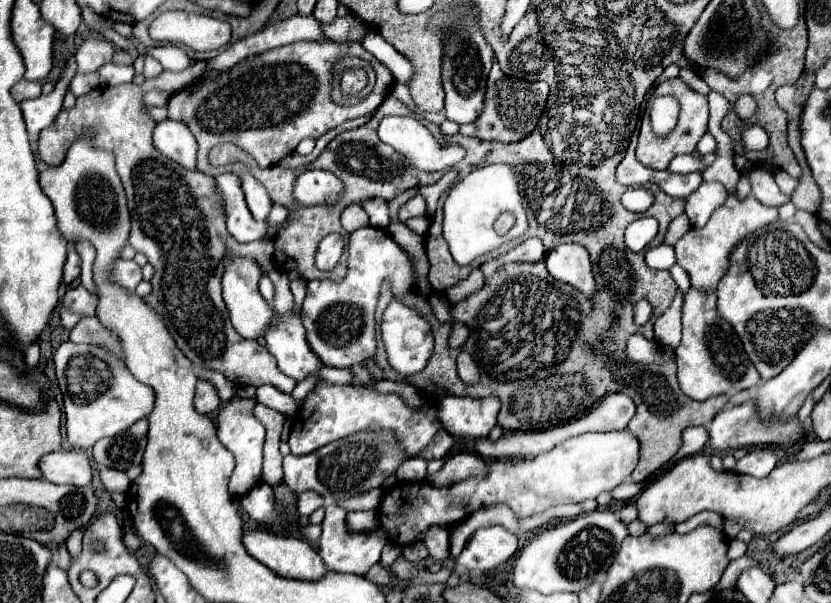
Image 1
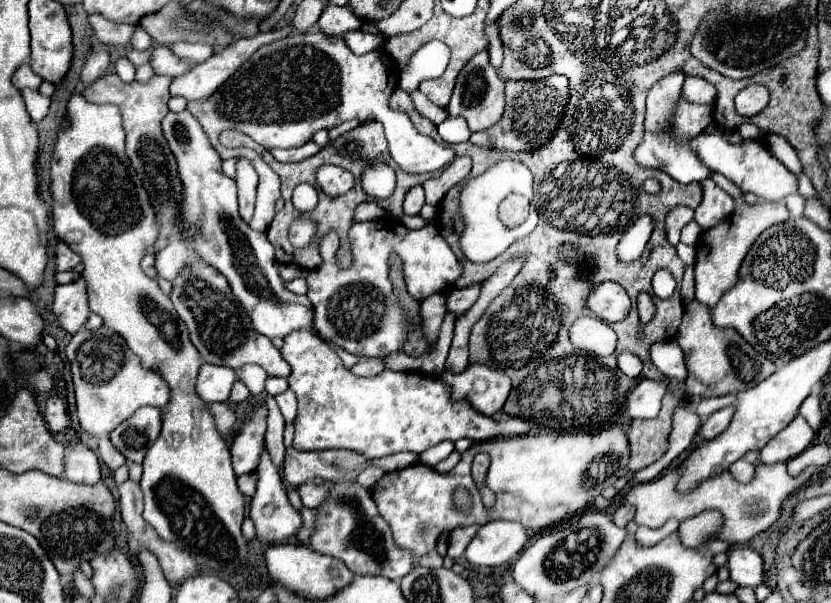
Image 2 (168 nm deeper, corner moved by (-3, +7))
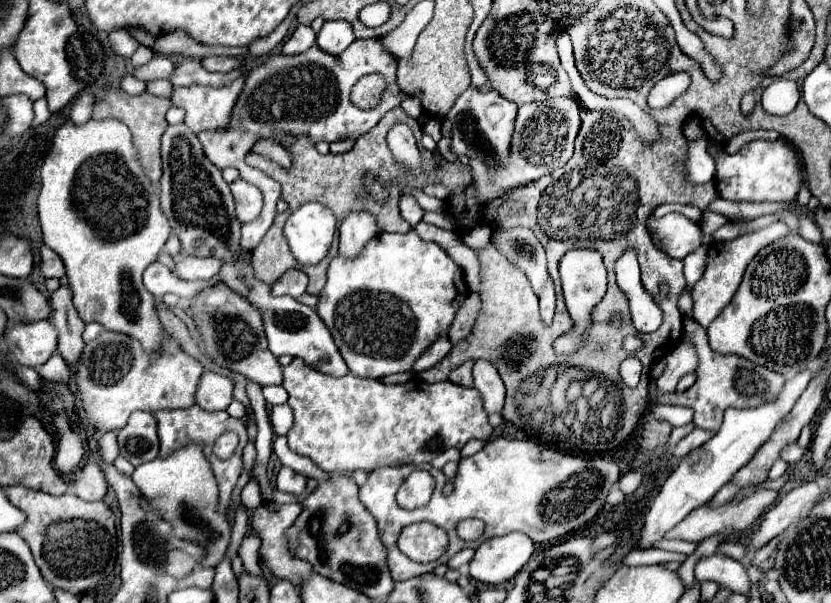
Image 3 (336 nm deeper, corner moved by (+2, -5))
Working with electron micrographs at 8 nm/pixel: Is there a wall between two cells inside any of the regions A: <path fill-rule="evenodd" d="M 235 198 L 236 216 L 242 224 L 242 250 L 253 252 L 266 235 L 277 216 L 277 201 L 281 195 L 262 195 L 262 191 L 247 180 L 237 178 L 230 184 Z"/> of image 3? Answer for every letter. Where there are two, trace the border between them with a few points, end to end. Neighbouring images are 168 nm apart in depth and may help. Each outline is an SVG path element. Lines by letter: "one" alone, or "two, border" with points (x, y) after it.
A: two, border (263, 195), (262, 209), (258, 217), (242, 224)

